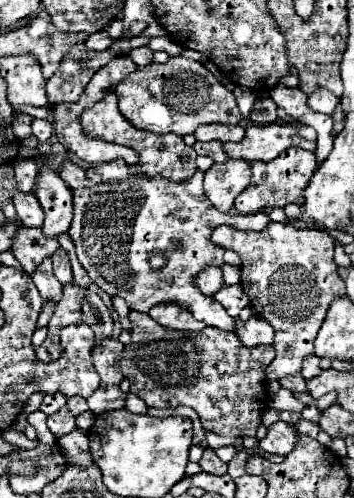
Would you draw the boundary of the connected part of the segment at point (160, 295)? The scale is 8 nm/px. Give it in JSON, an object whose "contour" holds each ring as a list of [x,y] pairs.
{"contour":[[[66,161],[60,167],[58,175],[72,189],[72,197],[74,197],[74,219],[68,229],[68,235],[74,241],[76,255],[82,267],[102,291],[106,291],[110,297],[116,297],[116,295],[124,297],[128,307],[140,313],[148,313],[158,303],[172,301],[190,309],[192,315],[198,317],[198,321],[204,321],[206,325],[212,325],[224,331],[234,331],[234,319],[212,297],[198,293],[198,287],[194,285],[194,277],[206,267],[220,267],[224,263],[222,259],[224,248],[210,241],[210,233],[214,231],[214,227],[232,225],[236,229],[262,231],[270,221],[266,213],[262,211],[252,215],[220,213],[218,209],[214,209],[214,205],[210,205],[210,199],[204,195],[202,171],[196,171],[190,177],[190,181],[180,181],[180,183],[172,183],[162,177],[146,177],[142,173],[132,173],[130,177],[126,177],[126,181],[90,183],[82,167],[78,167],[72,161]]]}

